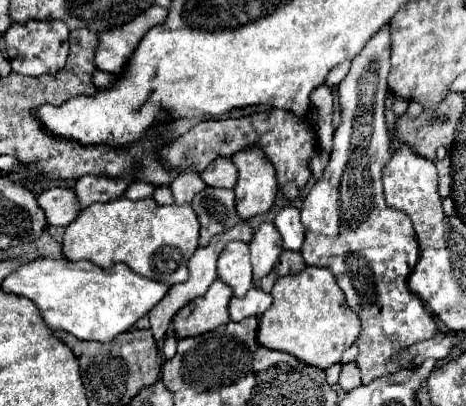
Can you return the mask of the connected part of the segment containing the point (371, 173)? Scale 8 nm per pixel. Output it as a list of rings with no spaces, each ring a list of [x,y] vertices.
[[[386,25],[368,41],[362,53],[354,57],[348,75],[336,89],[340,125],[334,133],[330,163],[302,203],[306,239],[300,253],[306,265],[330,269],[348,305],[362,321],[362,331],[356,339],[356,347],[360,349],[356,363],[362,371],[362,383],[398,371],[398,365],[388,363],[390,357],[436,333],[432,315],[408,289],[408,277],[418,261],[418,243],[412,223],[406,213],[386,207],[382,193],[382,169],[390,157],[384,125],[388,69],[390,35]]]

